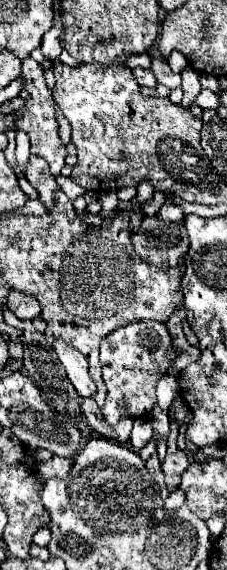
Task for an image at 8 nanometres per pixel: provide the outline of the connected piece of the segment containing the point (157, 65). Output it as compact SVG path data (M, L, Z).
M151 54L151 72L155 74L157 82L163 84L163 86L167 86L167 88L179 88L181 86L181 76L175 74L169 68L169 64L167 64L165 58L159 58L159 56Z

